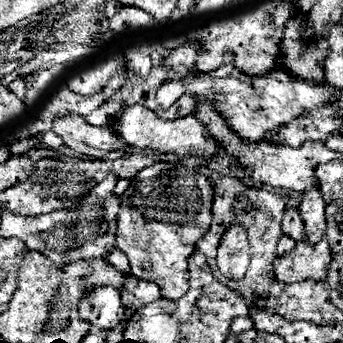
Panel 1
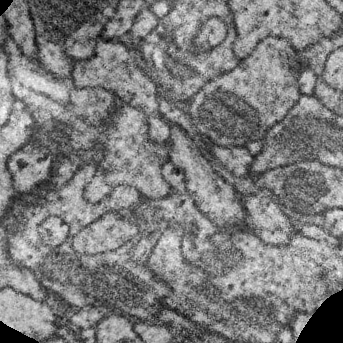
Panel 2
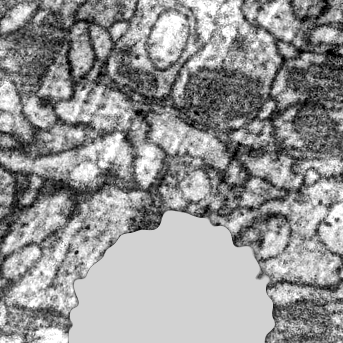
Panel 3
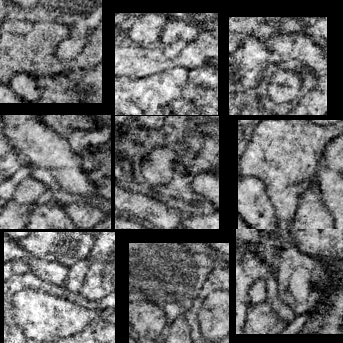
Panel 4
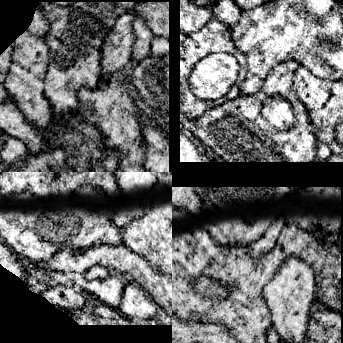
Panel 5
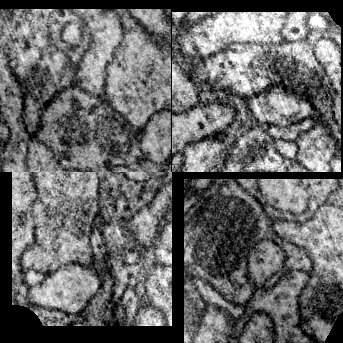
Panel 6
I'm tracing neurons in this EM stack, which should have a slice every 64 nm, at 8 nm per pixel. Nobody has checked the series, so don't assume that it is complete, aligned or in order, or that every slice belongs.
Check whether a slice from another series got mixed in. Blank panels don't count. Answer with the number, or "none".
none

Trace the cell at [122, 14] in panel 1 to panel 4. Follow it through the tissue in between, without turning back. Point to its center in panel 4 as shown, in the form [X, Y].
[149, 28]

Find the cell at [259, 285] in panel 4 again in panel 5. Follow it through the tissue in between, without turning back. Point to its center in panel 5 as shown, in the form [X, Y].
[160, 45]

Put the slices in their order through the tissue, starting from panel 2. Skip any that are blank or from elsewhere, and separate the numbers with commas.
2, 1, 3, 5, 6, 4

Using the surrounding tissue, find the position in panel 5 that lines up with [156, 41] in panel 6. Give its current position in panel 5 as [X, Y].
[34, 170]

